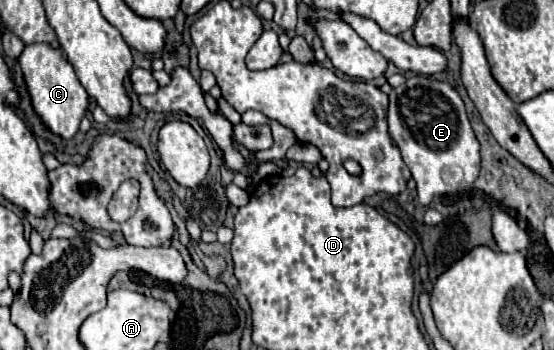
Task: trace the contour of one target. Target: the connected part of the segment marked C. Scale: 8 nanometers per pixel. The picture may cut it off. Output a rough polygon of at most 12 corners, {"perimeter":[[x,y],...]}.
{"perimeter":[[27,44],[19,64],[35,112],[73,138],[89,96],[61,48]]}

